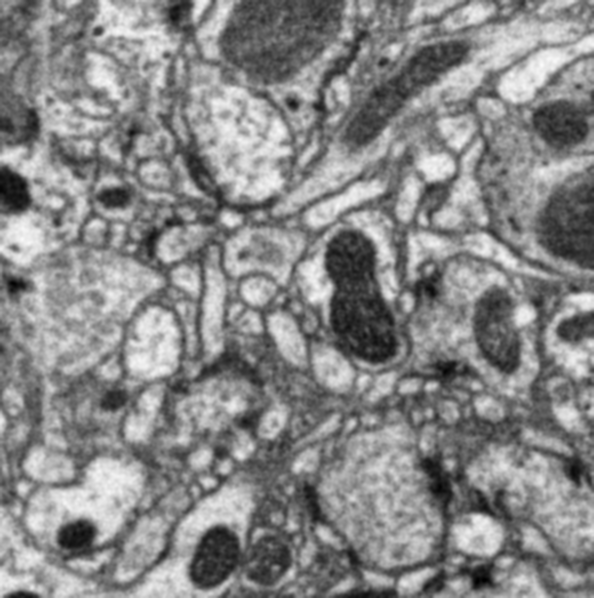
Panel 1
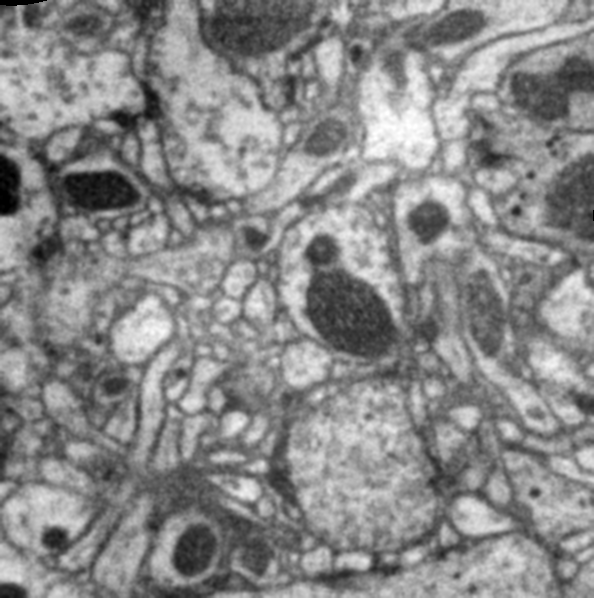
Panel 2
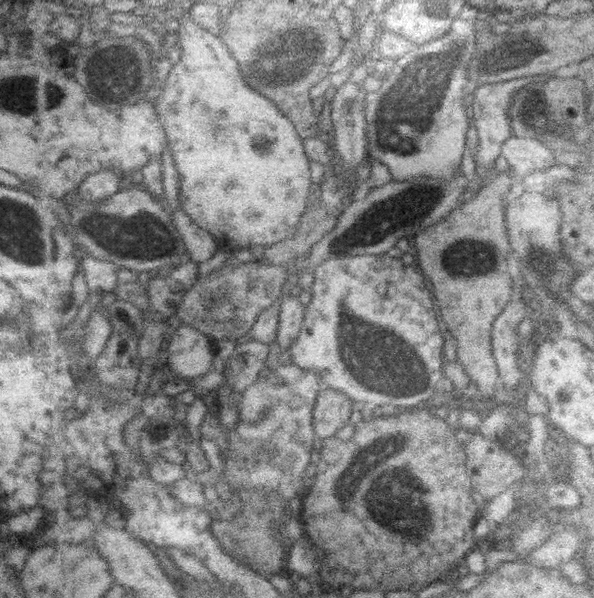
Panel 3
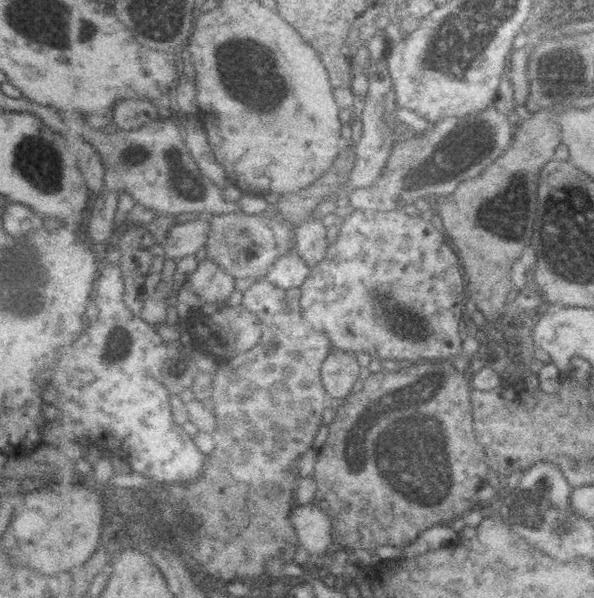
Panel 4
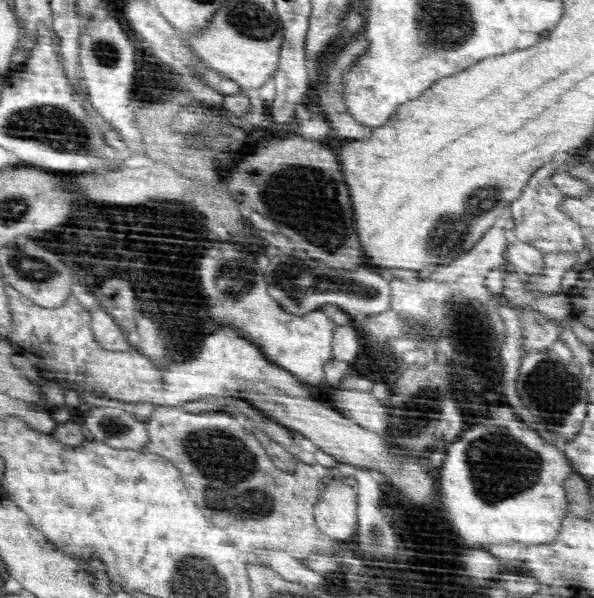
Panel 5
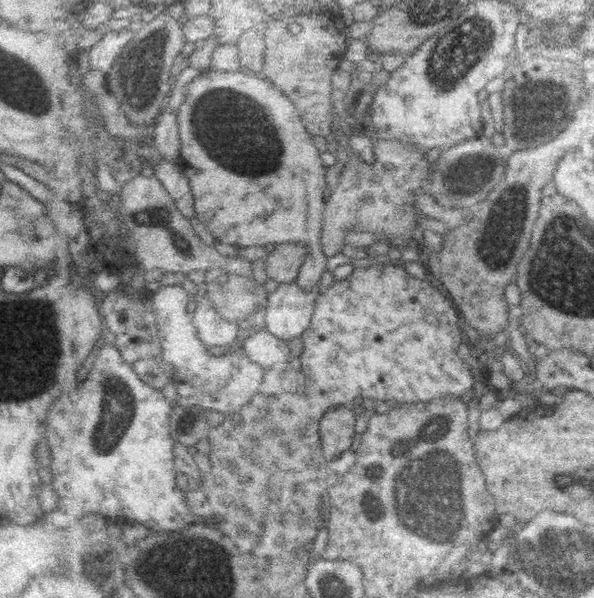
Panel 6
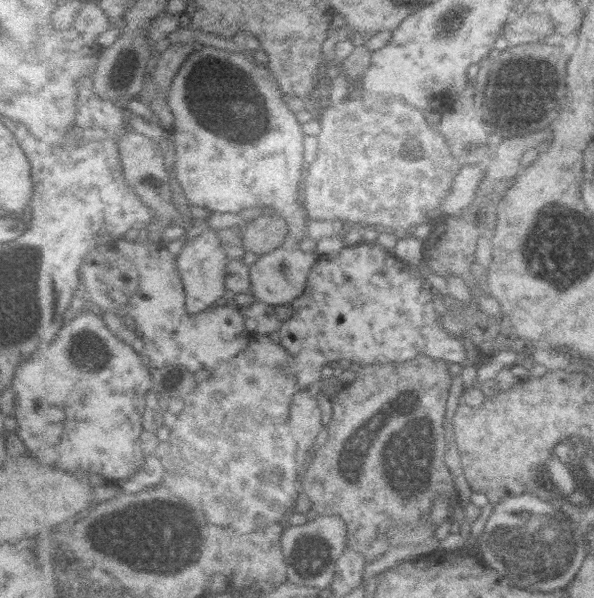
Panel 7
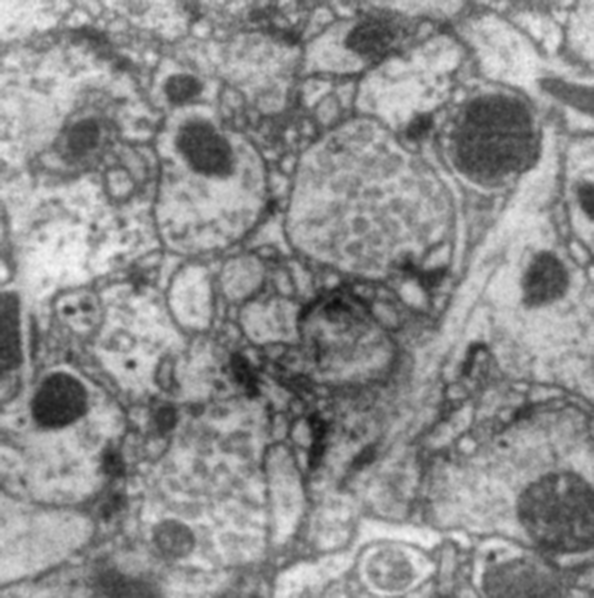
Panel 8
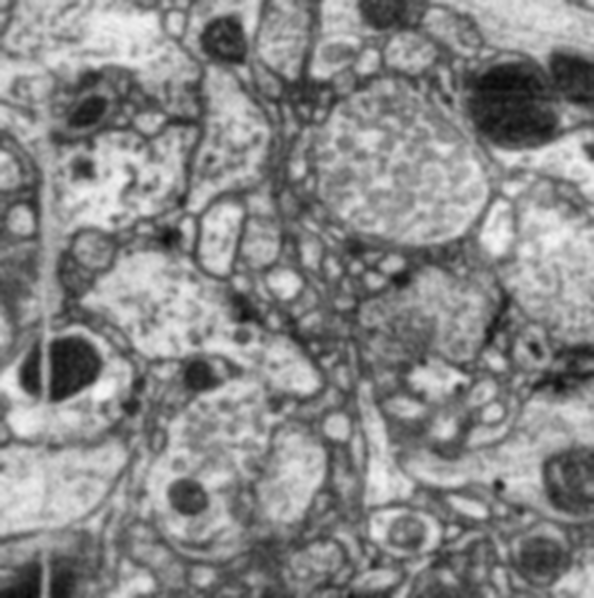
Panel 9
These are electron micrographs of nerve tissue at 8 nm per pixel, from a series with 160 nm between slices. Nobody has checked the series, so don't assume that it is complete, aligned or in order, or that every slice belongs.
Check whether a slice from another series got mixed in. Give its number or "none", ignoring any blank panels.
5

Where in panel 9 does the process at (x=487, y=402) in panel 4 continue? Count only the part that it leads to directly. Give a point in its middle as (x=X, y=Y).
(x=567, y=455)

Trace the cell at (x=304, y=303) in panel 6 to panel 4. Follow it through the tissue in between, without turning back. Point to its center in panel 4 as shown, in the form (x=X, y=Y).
(x=291, y=272)

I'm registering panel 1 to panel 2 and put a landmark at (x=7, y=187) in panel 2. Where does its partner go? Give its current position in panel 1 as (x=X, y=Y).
(x=30, y=195)

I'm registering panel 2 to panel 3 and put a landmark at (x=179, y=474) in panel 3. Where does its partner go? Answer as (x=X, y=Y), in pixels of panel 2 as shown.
(x=149, y=428)

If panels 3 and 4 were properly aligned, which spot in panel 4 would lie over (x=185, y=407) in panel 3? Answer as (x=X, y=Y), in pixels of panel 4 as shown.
(x=198, y=349)

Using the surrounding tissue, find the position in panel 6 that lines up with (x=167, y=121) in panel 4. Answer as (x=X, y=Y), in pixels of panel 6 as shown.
(x=153, y=183)

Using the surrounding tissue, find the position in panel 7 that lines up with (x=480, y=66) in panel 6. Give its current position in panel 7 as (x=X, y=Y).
(x=471, y=42)

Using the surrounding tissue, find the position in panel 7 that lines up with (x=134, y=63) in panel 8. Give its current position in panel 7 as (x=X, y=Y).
(x=158, y=20)

